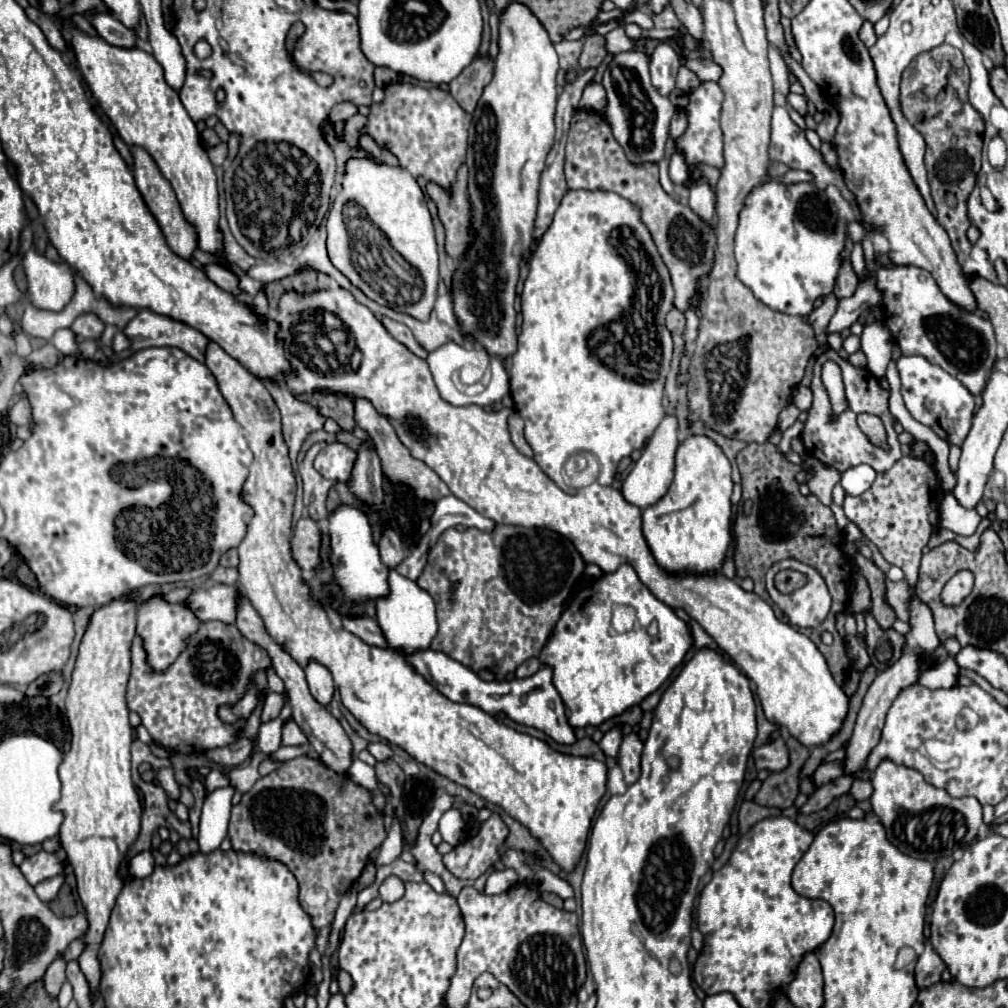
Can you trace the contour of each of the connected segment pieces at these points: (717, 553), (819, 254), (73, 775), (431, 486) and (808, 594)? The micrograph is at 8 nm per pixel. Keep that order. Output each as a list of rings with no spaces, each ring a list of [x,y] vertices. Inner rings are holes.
[[[703,435],[683,439],[675,455],[675,479],[663,499],[643,511],[643,535],[657,565],[679,577],[717,575],[723,569],[727,549],[731,545],[731,465],[723,451]]]
[[[767,179],[747,195],[745,207],[739,213],[739,229],[735,233],[735,259],[739,265],[737,277],[773,311],[807,317],[813,313],[817,299],[825,299],[833,293],[847,239],[847,219],[839,217],[837,209],[829,205],[825,191],[817,189],[815,183],[785,183],[783,179]]]
[[[111,601],[97,609],[91,617],[89,629],[79,645],[79,657],[73,671],[73,681],[67,695],[67,719],[71,727],[71,751],[63,757],[59,777],[63,795],[55,805],[63,813],[61,843],[67,861],[77,879],[77,893],[89,923],[81,941],[85,943],[79,955],[79,967],[87,977],[91,1001],[99,997],[101,963],[99,947],[113,911],[115,899],[123,889],[119,867],[125,861],[129,847],[139,837],[141,801],[131,781],[131,741],[133,729],[129,723],[129,709],[125,703],[125,689],[131,673],[131,641],[137,625],[137,603]]]
[[[355,399],[355,419],[357,419],[357,427],[365,429],[365,431],[371,435],[371,441],[373,441],[373,445],[375,445],[379,457],[381,457],[383,473],[385,473],[391,481],[407,483],[409,487],[415,489],[415,495],[417,495],[419,499],[425,499],[425,501],[439,501],[441,497],[451,495],[449,487],[439,479],[439,475],[437,475],[433,469],[429,469],[429,467],[427,467],[425,463],[421,463],[419,459],[413,459],[413,457],[411,457],[409,449],[399,441],[399,437],[397,437],[393,425],[389,423],[389,419],[383,417],[383,415],[379,415],[369,401],[365,401],[365,399]]]
[[[783,559],[775,563],[767,571],[767,593],[773,603],[789,617],[789,621],[797,627],[817,627],[829,613],[831,595],[825,587],[825,581],[817,573],[817,569],[803,565],[797,559]],[[783,569],[797,569],[807,575],[807,585],[797,589],[795,593],[783,595],[773,587],[773,575]]]

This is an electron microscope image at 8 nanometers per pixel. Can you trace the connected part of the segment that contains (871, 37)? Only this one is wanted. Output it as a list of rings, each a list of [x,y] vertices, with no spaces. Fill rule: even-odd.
[[[865,21],[861,31],[859,31],[859,37],[861,41],[867,45],[867,47],[873,47],[875,41],[877,41],[877,35],[875,35],[875,25],[871,21]]]

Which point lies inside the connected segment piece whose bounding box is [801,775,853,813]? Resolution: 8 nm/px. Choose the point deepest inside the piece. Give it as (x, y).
(822, 797)

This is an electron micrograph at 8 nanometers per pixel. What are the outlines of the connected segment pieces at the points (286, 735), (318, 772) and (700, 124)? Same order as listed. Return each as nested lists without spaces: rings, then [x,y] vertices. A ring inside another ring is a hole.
[[[287,719],[285,725],[283,725],[283,739],[285,739],[285,745],[301,745],[301,743],[307,743],[305,735],[301,733],[301,729],[297,727],[297,723],[293,719]]]
[[[297,757],[261,777],[241,799],[239,805],[231,809],[229,831],[233,851],[255,853],[273,861],[287,865],[299,883],[299,903],[303,911],[311,917],[315,929],[329,927],[341,897],[359,879],[369,855],[383,845],[387,839],[383,813],[373,805],[371,793],[353,783],[347,775],[339,775],[325,763],[309,757]]]
[[[713,81],[701,83],[693,93],[689,93],[689,105],[685,107],[685,113],[689,115],[689,127],[685,135],[679,139],[679,147],[685,153],[685,159],[689,165],[707,163],[719,169],[723,167],[723,135],[719,127],[721,99],[723,99],[723,91]]]

